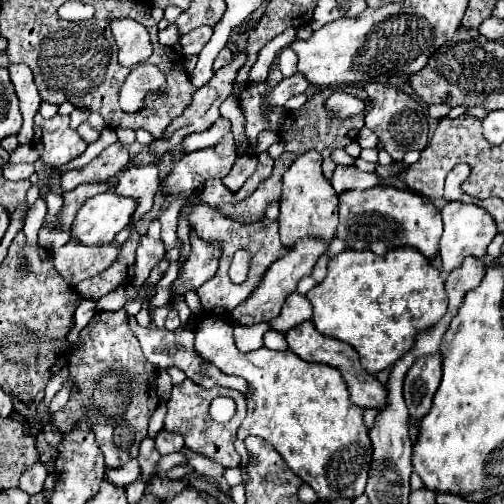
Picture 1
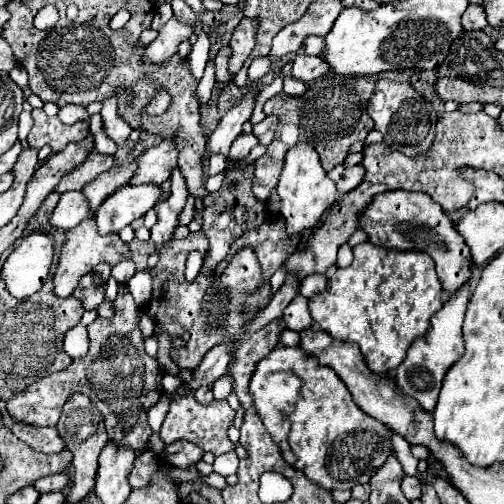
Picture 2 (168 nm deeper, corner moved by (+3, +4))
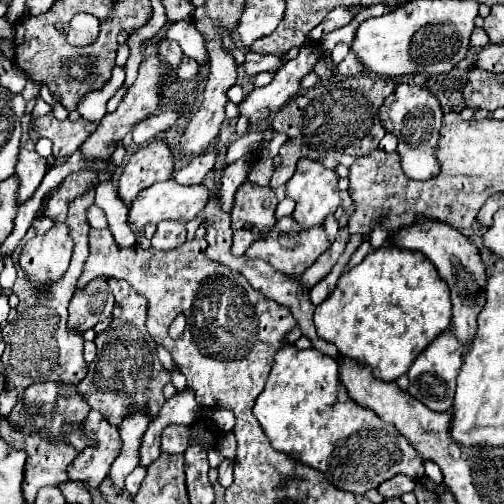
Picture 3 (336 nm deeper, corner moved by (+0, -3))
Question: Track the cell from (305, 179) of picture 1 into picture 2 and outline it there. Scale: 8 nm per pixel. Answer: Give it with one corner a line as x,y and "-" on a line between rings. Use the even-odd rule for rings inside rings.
298,143
294,149
288,151
276,191
280,195
280,205
282,205
280,213
286,219
286,231
290,235
314,227
322,219
326,209
330,209
338,201
338,191
334,181
326,175
326,171
320,165
318,153
308,143

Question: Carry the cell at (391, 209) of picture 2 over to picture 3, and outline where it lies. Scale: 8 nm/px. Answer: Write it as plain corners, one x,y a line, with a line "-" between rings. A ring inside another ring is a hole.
417,220
411,226
403,226
399,232
391,236
393,246
403,250
423,252
439,270
441,278
451,288
451,304
453,304
453,326
455,336
459,336
461,344
471,344
477,332
477,316
485,304
485,266
479,258
477,246
463,236
457,228
449,224
439,224
439,220

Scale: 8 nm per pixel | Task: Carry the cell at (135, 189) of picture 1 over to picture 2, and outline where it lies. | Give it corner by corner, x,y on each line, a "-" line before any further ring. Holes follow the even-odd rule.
164,139
160,145
150,147
146,153
138,157
140,169
136,171
136,177
132,179
134,185
138,183
150,183
150,185
164,185
172,169
178,167
178,149
172,139

